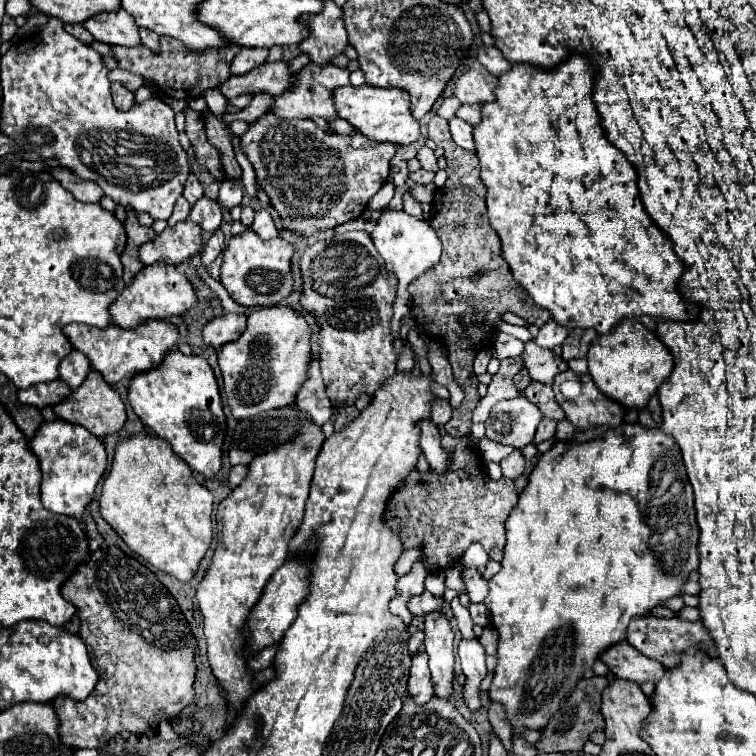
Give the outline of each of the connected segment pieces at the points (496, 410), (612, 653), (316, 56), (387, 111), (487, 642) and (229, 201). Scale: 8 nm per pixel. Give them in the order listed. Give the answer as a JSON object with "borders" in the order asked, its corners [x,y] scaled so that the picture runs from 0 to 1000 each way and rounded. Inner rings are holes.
{"borders":[[[[694,524],[665,529],[652,537],[642,558],[644,579],[689,595],[692,590],[705,585],[716,553],[718,553],[716,542]]],[[[827,847],[795,862],[792,873],[798,873],[816,897],[835,899],[843,905],[851,905],[856,899],[869,902],[872,894],[877,894],[880,889],[880,884],[872,876],[851,868],[843,857],[835,857],[835,852],[829,852]]],[[[430,3],[419,19],[396,24],[406,37],[409,48],[396,58],[396,66],[409,74],[417,85],[433,85],[459,63],[459,40],[454,32],[454,13],[443,3]]],[[[454,114],[440,119],[440,138],[448,156],[459,159],[472,175],[496,188],[520,188],[528,193],[546,190],[554,183],[554,161],[541,148],[541,127],[528,116]]],[[[647,825],[647,828],[639,833],[639,847],[634,847],[634,849],[639,852],[639,857],[642,857],[644,865],[657,865],[657,844],[660,844],[657,833]]],[[[306,235],[295,238],[292,241],[292,251],[290,251],[290,267],[298,272],[298,275],[308,275],[308,272],[316,272],[319,270],[319,262],[321,262],[321,246]]]]}

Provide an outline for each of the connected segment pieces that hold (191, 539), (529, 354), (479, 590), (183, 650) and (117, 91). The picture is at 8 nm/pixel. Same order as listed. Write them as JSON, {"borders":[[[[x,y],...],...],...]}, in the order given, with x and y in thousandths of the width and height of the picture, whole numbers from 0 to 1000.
{"borders":[[[[194,571],[163,579],[152,593],[131,667],[139,690],[176,730],[242,770],[255,765],[282,712],[282,653],[258,635],[221,582]]],[[[705,450],[694,455],[689,474],[692,474],[692,481],[700,489],[702,500],[721,505],[721,508],[731,508],[734,495],[750,489],[750,479],[745,474],[734,471],[734,466],[726,460],[710,458]]],[[[626,751],[612,754],[610,757],[610,767],[618,775],[618,786],[623,796],[639,796],[639,791],[644,788],[644,767]]],[[[144,722],[142,728],[120,730],[118,741],[104,746],[102,757],[83,772],[81,788],[102,804],[102,815],[107,820],[104,844],[110,844],[120,865],[123,884],[131,889],[131,902],[112,929],[99,929],[81,918],[67,929],[78,950],[81,981],[94,989],[131,989],[134,976],[147,979],[163,966],[192,971],[197,968],[197,955],[208,960],[210,952],[234,950],[258,921],[255,902],[261,884],[255,865],[261,849],[237,807],[234,794],[208,767],[208,762],[181,738],[168,735],[155,722]]],[[[147,111],[147,124],[149,124],[149,135],[155,146],[171,146],[179,138],[176,124],[168,122],[168,116],[163,116],[160,111]]]]}

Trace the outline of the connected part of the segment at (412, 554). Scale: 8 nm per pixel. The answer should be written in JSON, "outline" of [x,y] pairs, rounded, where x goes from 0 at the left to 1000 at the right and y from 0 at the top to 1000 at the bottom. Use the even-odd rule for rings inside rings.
{"outline":[[[545,725],[534,729],[530,733],[530,735],[528,737],[522,746],[522,757],[526,765],[534,762],[544,754],[546,746],[552,743],[556,734],[557,734],[556,725]]]}

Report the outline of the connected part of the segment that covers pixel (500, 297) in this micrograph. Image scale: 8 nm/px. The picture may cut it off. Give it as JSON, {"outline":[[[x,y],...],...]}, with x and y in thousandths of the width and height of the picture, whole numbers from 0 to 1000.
{"outline":[[[575,151],[567,159],[565,172],[567,183],[589,198],[591,212],[591,241],[575,257],[575,286],[567,294],[586,323],[586,339],[578,352],[567,354],[541,376],[541,389],[546,421],[554,426],[552,434],[591,455],[599,497],[615,519],[615,529],[604,542],[599,542],[597,556],[589,561],[589,571],[607,579],[623,571],[623,550],[634,532],[631,511],[620,503],[620,495],[626,492],[626,474],[644,458],[652,444],[649,439],[657,439],[663,415],[668,410],[679,410],[679,405],[689,399],[689,389],[673,349],[663,341],[660,312],[644,291],[642,249],[634,235],[634,209],[628,201],[612,198],[597,185],[589,156]]]}

